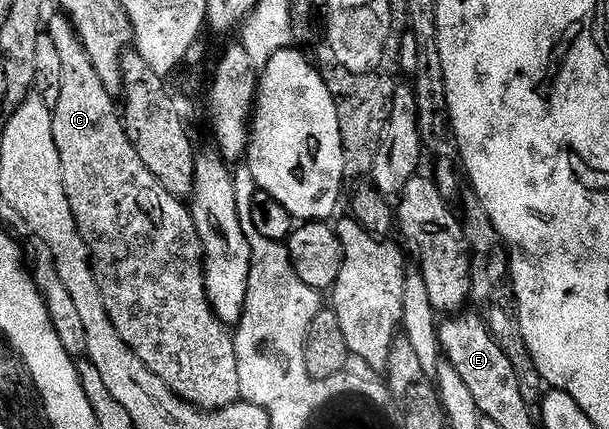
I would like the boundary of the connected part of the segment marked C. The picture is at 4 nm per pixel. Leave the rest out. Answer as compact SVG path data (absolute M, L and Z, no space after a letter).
M56 16L50 21L48 18L47 21L48 35L55 42L55 52L59 54L59 60L63 62L63 87L59 91L59 103L52 110L55 147L59 147L59 163L63 163L63 187L67 187L67 199L71 203L71 211L77 220L77 230L89 248L89 259L93 267L93 275L97 280L97 287L102 295L103 307L107 309L107 315L111 323L115 325L115 331L119 331L123 343L127 343L127 347L131 347L131 351L135 351L135 355L139 355L139 359L143 359L143 363L147 363L147 367L155 371L155 375L159 375L159 379L163 379L163 383L167 383L167 387L171 387L171 391L181 400L206 411L216 411L233 405L241 400L236 343L234 334L218 319L209 302L209 296L205 290L205 258L201 255L201 236L195 227L190 206L182 198L171 195L171 191L166 191L159 183L159 179L155 179L155 175L151 175L151 171L143 167L143 159L139 159L139 151L135 151L131 139L127 139L125 134L125 122L119 112L118 102L117 105L113 102L116 101L114 94L105 89L99 80L99 75L95 75L95 67L91 67L91 59L68 17Z

